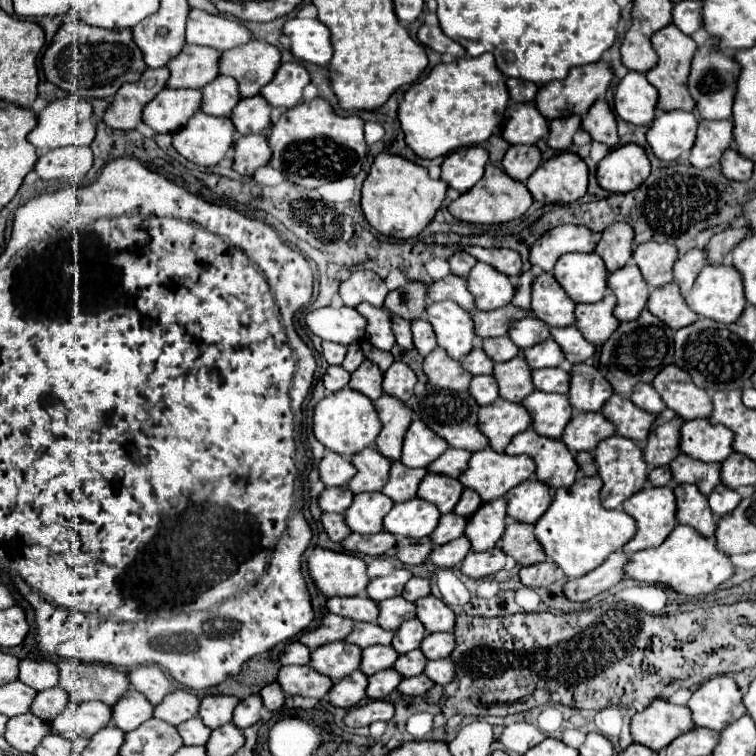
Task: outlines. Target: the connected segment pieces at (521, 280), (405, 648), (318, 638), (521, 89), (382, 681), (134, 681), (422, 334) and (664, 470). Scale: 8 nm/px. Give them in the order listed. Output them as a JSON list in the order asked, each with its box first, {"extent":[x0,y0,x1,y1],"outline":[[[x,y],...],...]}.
[{"extent":[510,271,534,309],"outline":[[[528,271],[528,273],[522,273],[516,281],[516,293],[514,293],[514,299],[510,301],[514,307],[520,307],[520,309],[530,309],[530,285],[532,285],[532,279],[534,275]]]},{"extent":[392,619,426,655],"outline":[[[410,619],[410,621],[404,621],[398,631],[394,633],[394,639],[392,639],[392,647],[396,649],[398,655],[402,653],[408,653],[412,649],[418,649],[422,639],[424,639],[426,631],[422,629],[420,621],[418,619]]]},{"extent":[298,613,354,649],"outline":[[[328,613],[328,615],[322,619],[320,627],[302,633],[302,635],[298,637],[298,641],[300,641],[302,645],[306,645],[308,649],[316,649],[316,647],[326,645],[326,643],[342,641],[342,639],[350,633],[352,625],[354,625],[354,623],[352,623],[350,619]]]},{"extent":[506,79,538,103],"outline":[[[508,79],[506,81],[508,89],[510,89],[510,97],[518,103],[524,101],[534,101],[536,93],[538,93],[538,85],[532,81],[520,81],[520,79]]]},{"extent":[366,669,402,699],"outline":[[[394,669],[378,671],[378,673],[374,673],[374,675],[368,677],[366,695],[368,695],[370,699],[384,699],[384,697],[390,695],[392,691],[396,691],[398,681],[402,681],[402,677],[398,677],[398,673],[394,673]]]},{"extent":[128,665,174,705],"outline":[[[144,665],[144,667],[136,667],[128,671],[128,681],[152,705],[158,705],[166,693],[174,691],[172,681],[168,681],[168,677],[156,665]]]},{"extent":[410,319,436,357],"outline":[[[418,319],[410,323],[410,331],[412,331],[412,341],[414,341],[414,349],[426,357],[434,347],[436,347],[436,337],[432,327],[428,325],[428,321]]]},{"extent":[648,467,670,487],"outline":[[[656,467],[648,473],[648,483],[654,487],[662,487],[670,483],[670,469],[668,467]]]}]

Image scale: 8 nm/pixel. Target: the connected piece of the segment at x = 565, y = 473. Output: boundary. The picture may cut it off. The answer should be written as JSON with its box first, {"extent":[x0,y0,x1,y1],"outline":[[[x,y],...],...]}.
{"extent":[504,429,578,489],"outline":[[[526,429],[514,435],[504,453],[528,455],[536,465],[534,477],[546,483],[550,489],[566,487],[576,481],[578,465],[574,461],[574,455],[558,439],[548,439],[534,433],[532,429]]]}

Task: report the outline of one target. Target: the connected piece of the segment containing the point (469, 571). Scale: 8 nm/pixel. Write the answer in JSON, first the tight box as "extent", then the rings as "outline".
{"extent":[460,547,506,579],"outline":[[[494,547],[482,553],[468,553],[460,565],[460,571],[470,579],[486,579],[496,571],[504,569],[504,561],[506,561],[506,555],[502,553],[502,549]]]}

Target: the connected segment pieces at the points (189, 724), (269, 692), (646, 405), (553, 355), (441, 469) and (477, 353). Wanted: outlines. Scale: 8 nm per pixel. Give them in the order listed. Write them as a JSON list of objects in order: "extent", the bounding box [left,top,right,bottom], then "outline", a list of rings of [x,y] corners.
[{"extent":[176,717,212,745],"outline":[[[192,717],[192,719],[184,721],[176,729],[178,729],[178,735],[182,737],[184,745],[206,745],[206,741],[212,733],[210,729],[206,729],[206,725],[202,725],[198,721],[198,717]]]},{"extent":[260,683,286,711],"outline":[[[270,683],[270,685],[262,687],[260,697],[262,697],[262,703],[268,711],[278,711],[284,705],[284,699],[286,699],[286,695],[282,693],[278,683]]]},{"extent":[632,383,666,415],"outline":[[[638,383],[634,387],[634,393],[632,393],[632,403],[638,405],[642,411],[646,413],[652,413],[652,415],[658,415],[662,413],[662,409],[666,409],[662,397],[658,397],[656,389],[650,385],[650,383]]]},{"extent":[522,341,564,369],"outline":[[[542,341],[530,349],[522,349],[522,355],[528,363],[530,369],[542,369],[542,367],[558,367],[564,357],[562,357],[562,349],[558,349],[558,345],[554,345],[554,341]]]},{"extent":[426,449,470,477],"outline":[[[446,449],[436,461],[434,465],[428,465],[426,471],[428,473],[442,473],[446,477],[458,477],[458,473],[462,473],[462,469],[466,469],[466,461],[470,459],[470,453],[462,453],[462,449]]]},{"extent":[460,349,494,375],"outline":[[[472,349],[466,357],[460,359],[460,363],[470,375],[490,375],[490,369],[494,367],[494,363],[486,357],[486,353],[482,353],[482,349]]]}]

